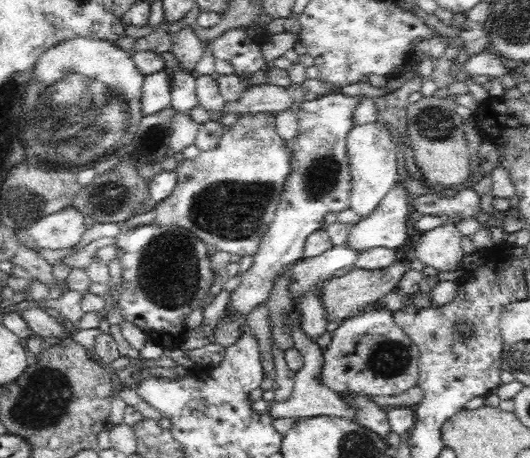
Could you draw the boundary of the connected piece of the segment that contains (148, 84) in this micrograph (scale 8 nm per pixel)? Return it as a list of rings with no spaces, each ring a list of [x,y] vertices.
[[[163,68],[144,78],[141,96],[142,116],[149,116],[171,106],[171,72],[177,68]]]

